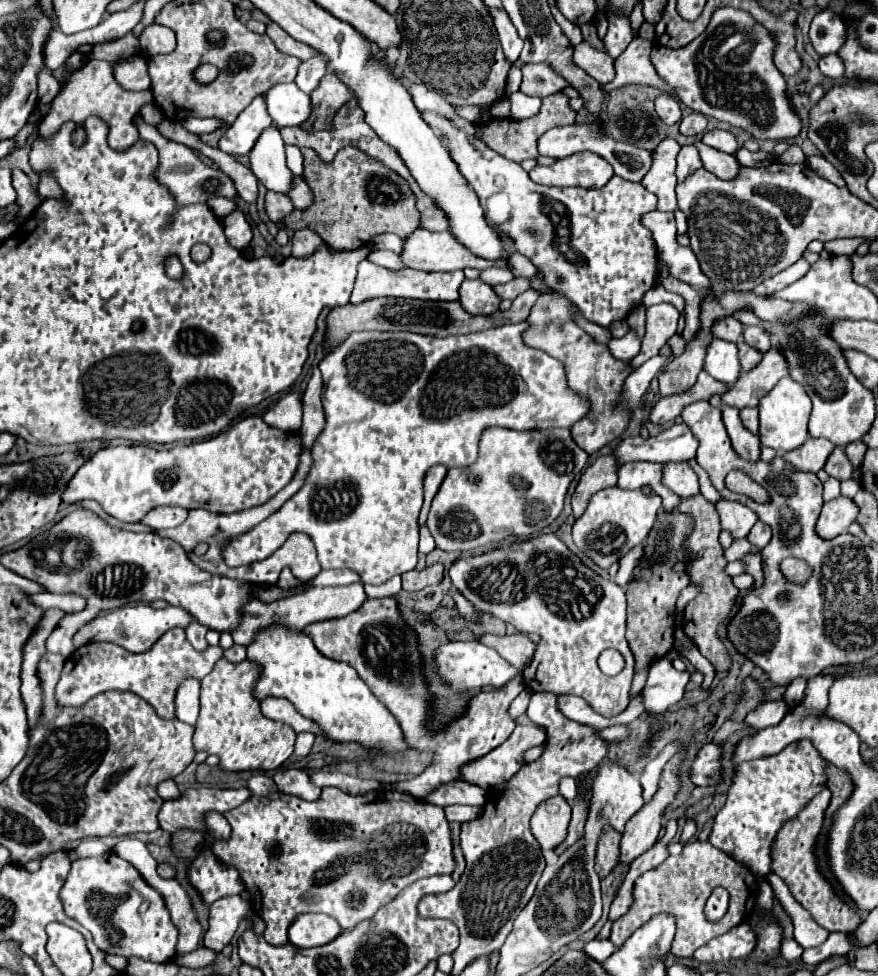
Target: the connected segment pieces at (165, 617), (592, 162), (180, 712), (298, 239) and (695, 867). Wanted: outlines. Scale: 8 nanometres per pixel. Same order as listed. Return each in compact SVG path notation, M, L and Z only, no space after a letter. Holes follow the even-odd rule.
M127 605L127 607L121 607L121 609L115 609L115 611L109 611L101 617L97 617L95 621L87 623L87 627L81 627L79 633L75 635L75 647L83 647L85 643L91 643L91 641L111 641L111 643L117 643L121 647L127 647L127 651L133 651L133 653L145 653L147 649L153 647L153 643L165 633L169 631L171 627L187 627L189 623L193 621L193 617L181 609L181 607L173 607L173 605L167 605L165 609L153 609L149 605Z
M575 153L571 157L555 161L551 167L537 165L529 171L529 177L541 185L555 187L585 187L599 189L613 177L613 167L595 153Z
M185 679L175 696L176 718L195 726L200 710L200 680Z
M295 231L291 241L293 241L293 257L309 255L309 231Z
M689 841L683 847L683 853L679 857L671 857L663 861L659 867L643 873L635 883L635 903L629 909L627 915L617 919L611 929L611 942L621 947L627 937L633 935L643 923L647 923L657 913L671 913L677 921L677 933L671 947L671 953L675 957L693 957L693 953L705 945L707 941L727 933L737 923L745 921L749 913L753 911L753 891L757 893L757 879L753 881L751 875L751 895L749 895L749 869L737 863L733 857L727 857L727 853L715 849L707 841ZM715 887L723 887L729 891L729 909L727 915L719 923L711 923L705 919L703 907L709 899L711 891Z

